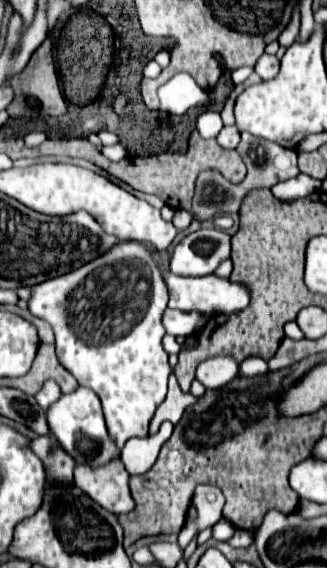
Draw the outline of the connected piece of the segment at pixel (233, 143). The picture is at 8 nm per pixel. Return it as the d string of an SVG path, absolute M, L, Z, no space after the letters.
M224 126L222 132L220 132L220 136L218 136L218 144L220 144L222 148L234 150L234 148L240 144L240 134L238 134L238 130L236 130L234 126Z

